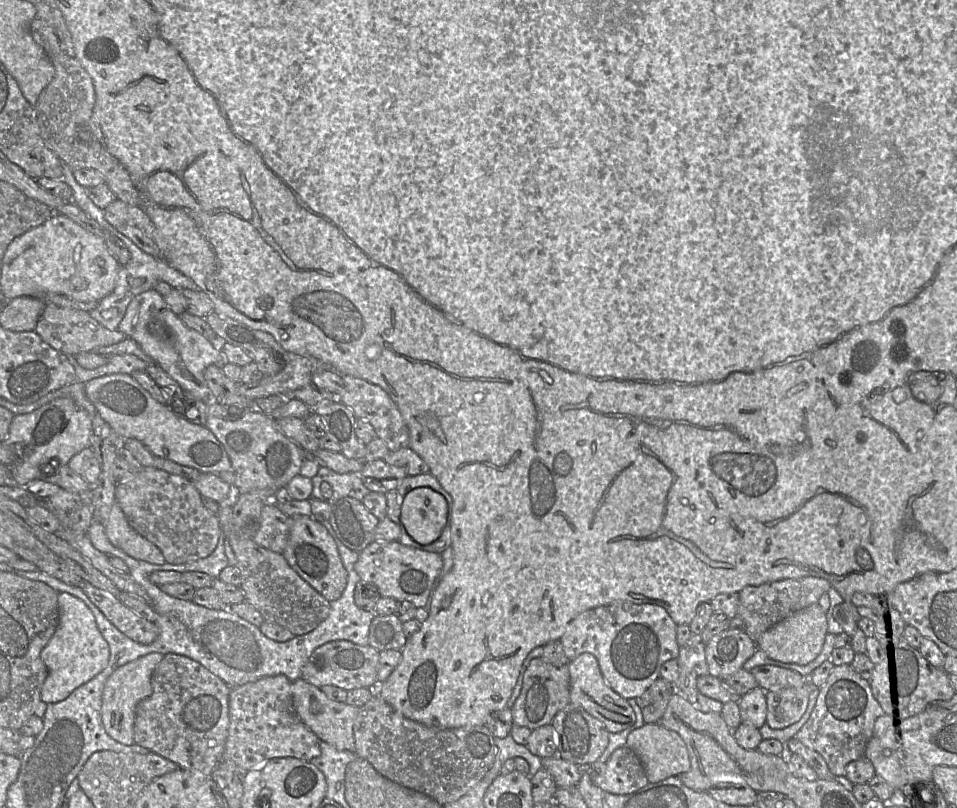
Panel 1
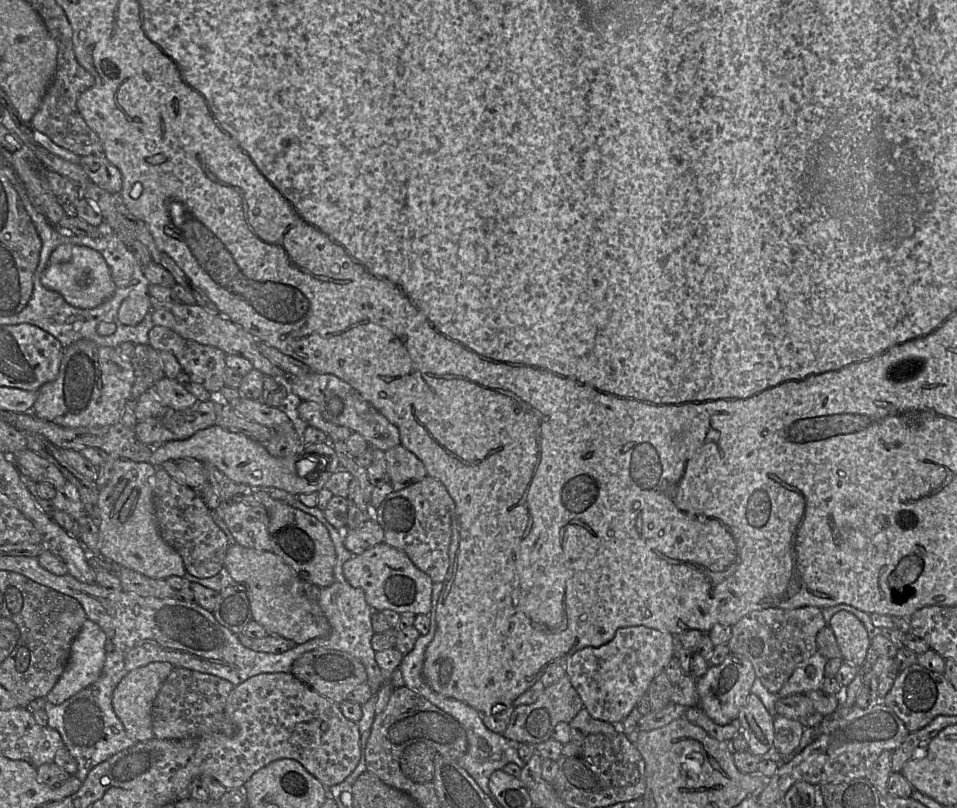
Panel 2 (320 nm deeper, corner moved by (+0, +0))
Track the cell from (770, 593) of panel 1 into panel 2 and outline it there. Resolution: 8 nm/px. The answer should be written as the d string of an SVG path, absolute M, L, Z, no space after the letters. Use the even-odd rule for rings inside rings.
M816 606L753 611L731 627L728 647L731 653L746 657L754 668L756 678L769 692L777 694L794 670L818 651L816 637L825 626L827 623L822 611Z

